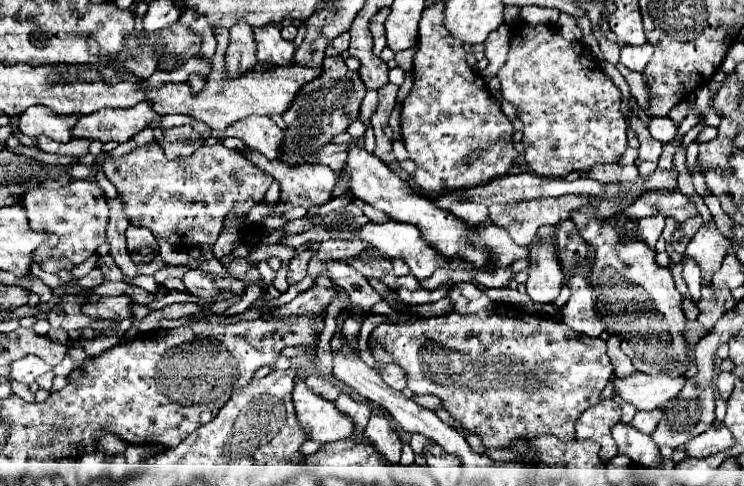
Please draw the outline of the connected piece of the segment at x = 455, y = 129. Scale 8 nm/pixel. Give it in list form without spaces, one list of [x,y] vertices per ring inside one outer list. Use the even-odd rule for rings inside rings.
[[[435,2],[423,12],[413,88],[401,106],[401,136],[409,158],[417,164],[415,186],[431,194],[483,186],[509,174],[519,156],[511,140],[515,132],[511,120],[491,98],[485,80],[467,66],[463,42],[445,30],[443,4]],[[469,156],[475,156],[471,164],[467,164]]]

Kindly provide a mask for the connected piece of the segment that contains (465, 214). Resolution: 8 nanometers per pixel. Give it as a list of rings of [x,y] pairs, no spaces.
[[[455,200],[455,204],[451,206],[451,212],[457,214],[459,218],[465,218],[465,222],[469,222],[471,226],[479,226],[481,222],[489,220],[489,210],[485,204],[477,204],[477,202],[459,202]]]

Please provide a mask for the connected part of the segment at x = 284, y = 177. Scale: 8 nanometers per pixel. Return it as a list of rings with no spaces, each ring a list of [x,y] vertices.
[[[247,150],[245,158],[249,158],[249,162],[253,162],[257,168],[269,172],[273,178],[277,176],[279,170],[279,186],[281,186],[281,196],[279,196],[279,206],[277,206],[277,218],[281,218],[287,208],[293,206],[303,206],[303,208],[311,208],[311,206],[321,206],[325,202],[331,200],[331,190],[337,184],[337,172],[333,172],[327,166],[317,166],[317,164],[301,164],[301,166],[285,166],[285,162],[281,160],[267,160],[263,154],[257,154],[255,150]]]

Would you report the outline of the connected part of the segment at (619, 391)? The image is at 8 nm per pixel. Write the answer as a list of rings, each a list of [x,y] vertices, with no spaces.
[[[635,372],[627,378],[611,378],[613,392],[637,410],[655,410],[661,404],[673,400],[683,388],[685,378],[669,378],[669,374],[641,374]]]

